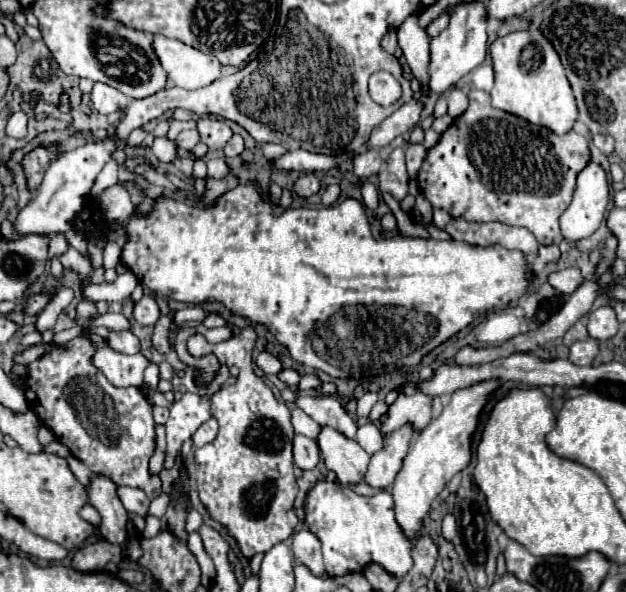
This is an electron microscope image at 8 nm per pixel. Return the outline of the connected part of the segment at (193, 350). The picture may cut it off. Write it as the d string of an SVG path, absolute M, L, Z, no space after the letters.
M244 326L232 340L217 345L208 344L202 334L194 334L186 342L188 352L196 358L213 353L221 364L240 368L238 382L222 388L210 398L212 416L218 420L220 432L214 442L198 448L194 456L200 502L238 542L248 560L290 538L298 524L292 510L298 484L292 464L294 428L290 424L290 410L284 402L274 400L270 386L252 372L252 348L256 338L256 330Z

